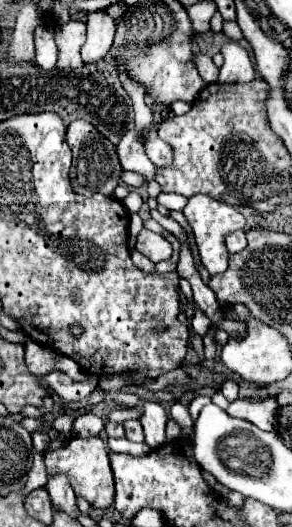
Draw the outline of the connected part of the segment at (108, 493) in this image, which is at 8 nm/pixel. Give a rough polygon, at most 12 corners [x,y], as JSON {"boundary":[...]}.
{"boundary":[[71,437],[45,453],[77,495],[107,509],[115,497],[107,445]]}

